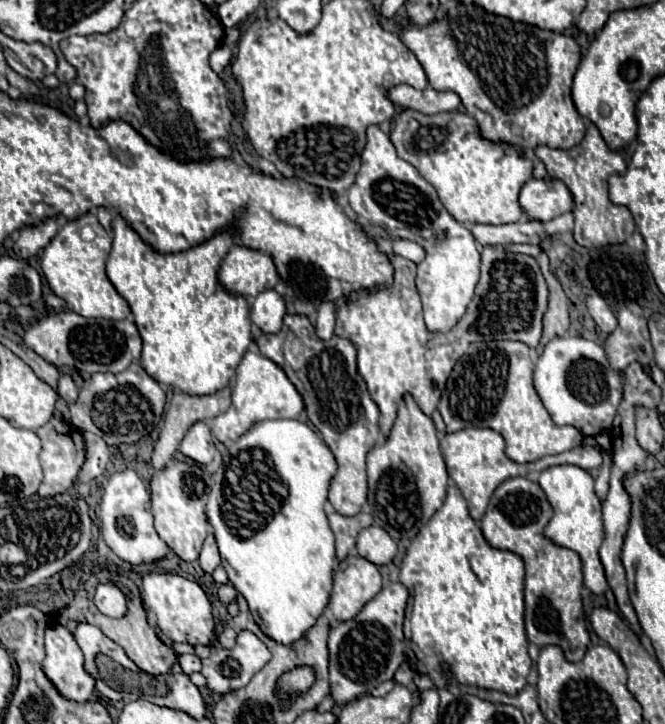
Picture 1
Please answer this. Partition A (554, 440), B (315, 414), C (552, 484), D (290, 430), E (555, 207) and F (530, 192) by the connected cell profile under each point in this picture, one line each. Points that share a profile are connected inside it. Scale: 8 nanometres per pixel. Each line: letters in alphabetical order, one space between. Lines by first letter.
A
B
C
D
E F

